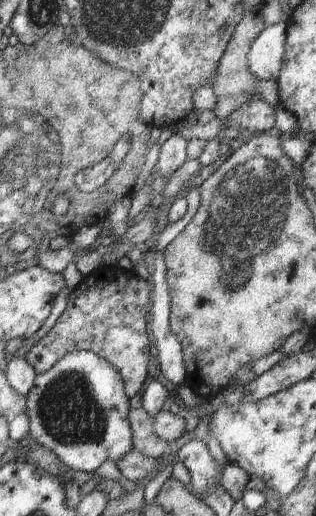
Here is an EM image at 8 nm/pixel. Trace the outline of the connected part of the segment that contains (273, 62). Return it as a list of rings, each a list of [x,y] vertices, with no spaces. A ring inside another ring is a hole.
[[[286,20],[266,26],[264,31],[253,41],[247,55],[249,72],[257,80],[276,80],[283,66],[285,41],[287,34]]]

